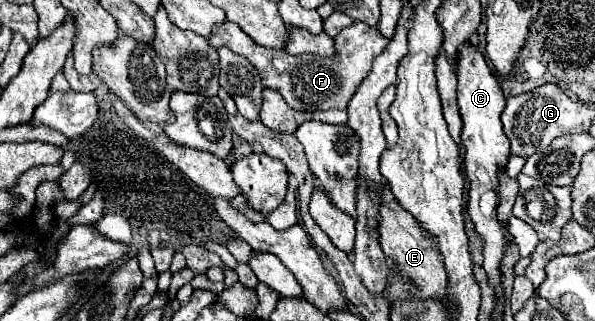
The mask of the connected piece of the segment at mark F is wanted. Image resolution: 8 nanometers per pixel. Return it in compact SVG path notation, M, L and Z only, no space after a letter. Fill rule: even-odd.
M225 21L221 25L215 25L211 31L211 37L207 39L211 47L219 49L221 45L229 47L237 55L243 55L253 63L253 67L259 71L259 77L263 81L263 87L281 91L285 103L289 103L295 111L327 111L327 109L347 109L351 97L355 95L361 81L369 75L373 59L385 51L387 39L367 23L355 21L349 27L345 27L335 37L335 57L317 57L317 55L299 55L299 63L295 55L289 55L285 49L269 49L255 43L249 35L245 35L239 25Z

